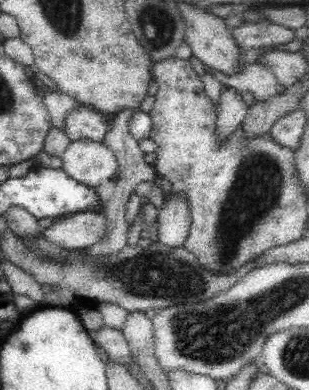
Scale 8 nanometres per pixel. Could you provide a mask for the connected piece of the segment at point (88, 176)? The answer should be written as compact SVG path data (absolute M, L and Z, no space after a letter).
M77 141L67 147L61 157L63 170L75 182L90 188L98 187L102 181L113 182L119 177L116 155L104 143Z

